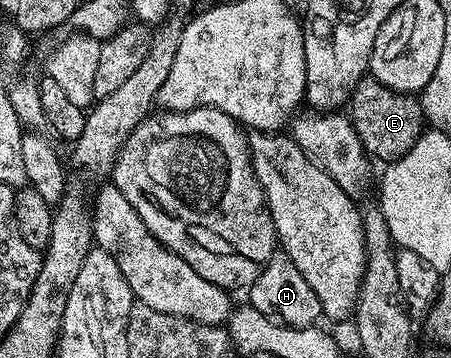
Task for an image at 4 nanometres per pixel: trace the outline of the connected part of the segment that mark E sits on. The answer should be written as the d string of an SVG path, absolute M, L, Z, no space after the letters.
M372 77L360 79L358 85L351 90L350 107L350 121L355 126L357 137L361 137L368 156L375 161L383 159L384 164L392 163L394 159L409 153L409 149L413 149L425 130L422 102L414 94L394 91Z

